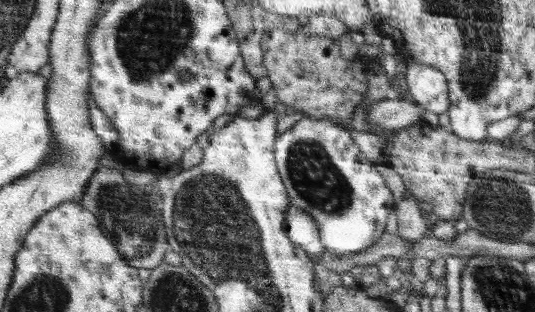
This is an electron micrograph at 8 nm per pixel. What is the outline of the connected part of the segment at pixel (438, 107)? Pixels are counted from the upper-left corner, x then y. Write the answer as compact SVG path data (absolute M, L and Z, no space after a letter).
M403 58L403 62L407 64L407 74L405 74L407 90L413 96L415 104L421 110L429 110L433 114L445 112L449 106L447 76L433 66L417 64L411 58Z

